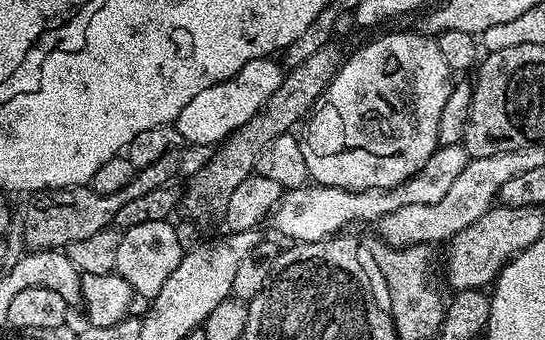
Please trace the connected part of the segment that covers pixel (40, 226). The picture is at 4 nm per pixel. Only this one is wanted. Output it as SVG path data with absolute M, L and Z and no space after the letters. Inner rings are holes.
M174 152L161 156L155 164L136 171L133 179L119 192L111 196L99 196L88 188L70 188L56 195L57 206L37 206L25 218L25 242L30 251L58 250L67 244L75 244L75 240L87 240L87 236L95 236L95 232L106 229L114 216L131 200L136 200L146 192L155 192L164 186L173 186L181 174L180 153Z

